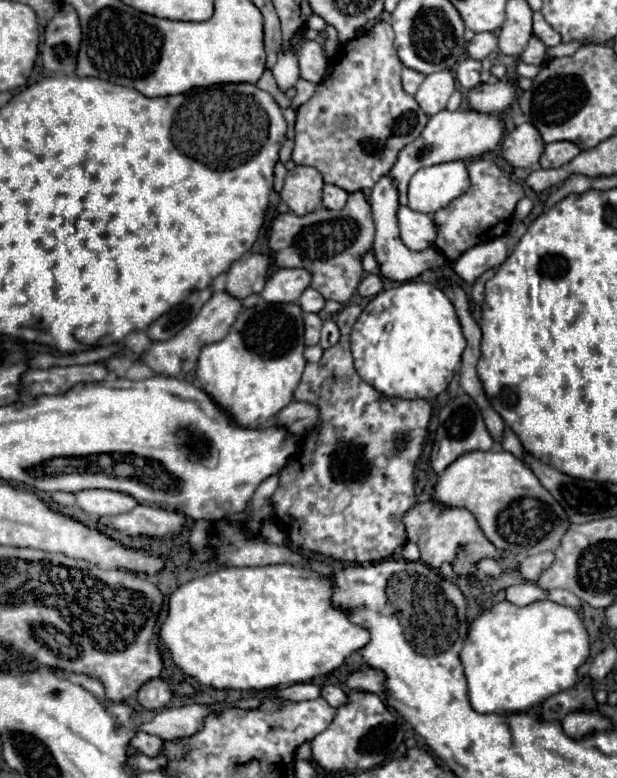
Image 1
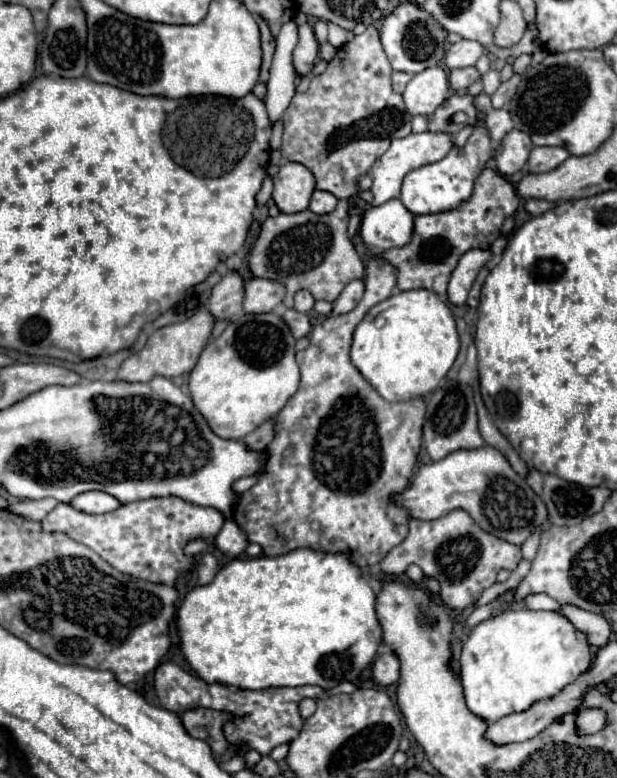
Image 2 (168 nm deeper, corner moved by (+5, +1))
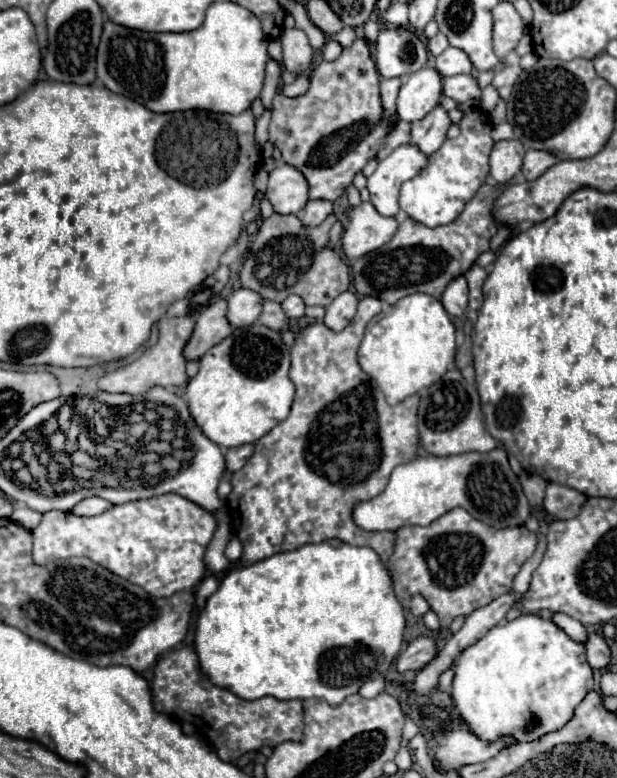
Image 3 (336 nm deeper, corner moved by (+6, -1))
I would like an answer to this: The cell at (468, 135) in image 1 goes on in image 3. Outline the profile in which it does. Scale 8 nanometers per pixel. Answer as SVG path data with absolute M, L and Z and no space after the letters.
M402 144L384 160L378 162L376 172L368 178L370 202L384 216L398 214L398 190L402 182L414 178L428 164L428 156L414 144Z

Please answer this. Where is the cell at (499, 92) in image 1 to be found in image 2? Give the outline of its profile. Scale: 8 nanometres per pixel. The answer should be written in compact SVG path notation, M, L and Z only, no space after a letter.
M449 96L439 110L429 116L429 132L445 132L455 136L463 126L477 122L477 110L473 106L473 96Z

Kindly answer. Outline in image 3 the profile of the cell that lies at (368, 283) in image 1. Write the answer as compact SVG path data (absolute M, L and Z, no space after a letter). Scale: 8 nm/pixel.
M342 292L328 308L326 308L326 316L324 316L324 324L332 330L342 330L346 328L346 324L354 318L358 306L358 296L354 292Z

